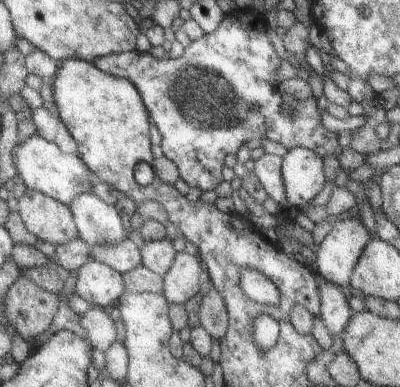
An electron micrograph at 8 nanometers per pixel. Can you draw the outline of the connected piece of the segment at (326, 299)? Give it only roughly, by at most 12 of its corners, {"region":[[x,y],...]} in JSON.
{"region":[[315,271],[317,317],[334,336],[354,311],[342,288]]}

